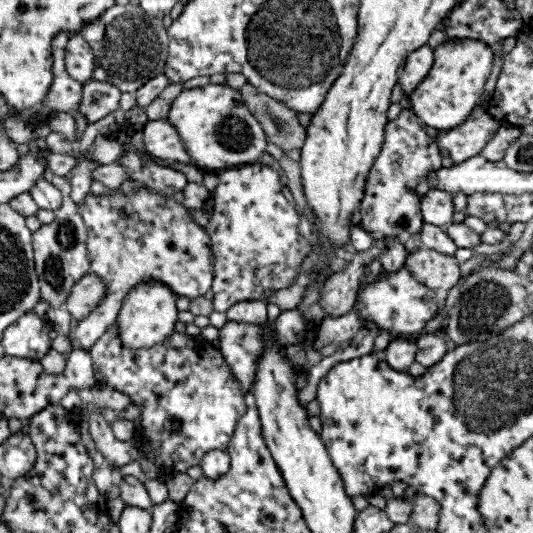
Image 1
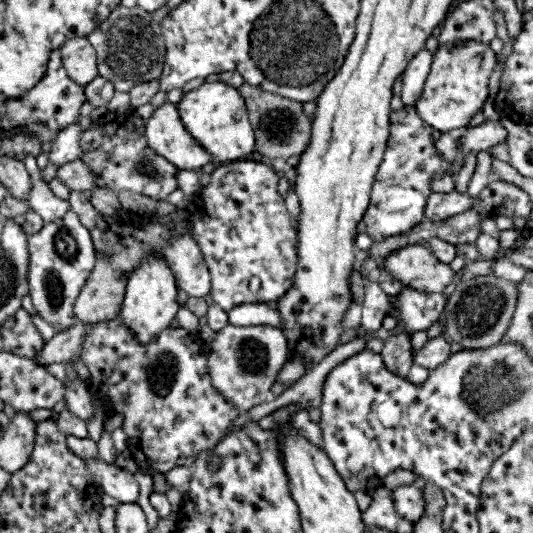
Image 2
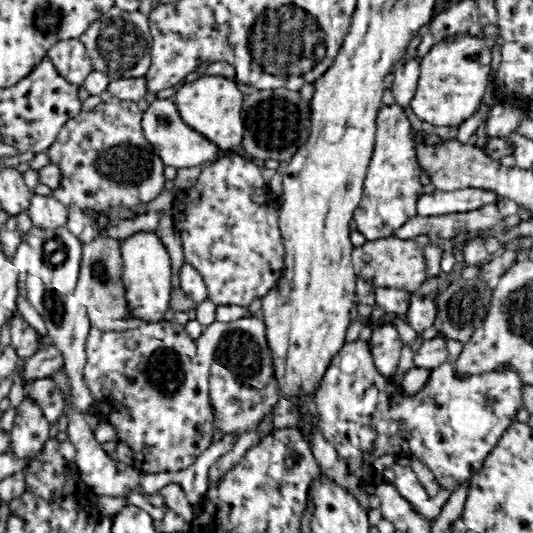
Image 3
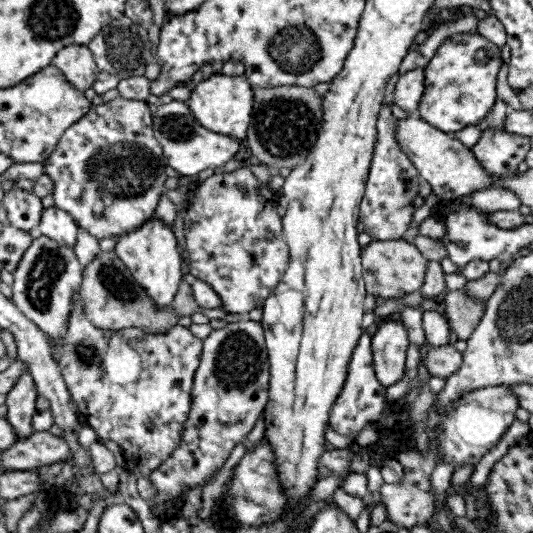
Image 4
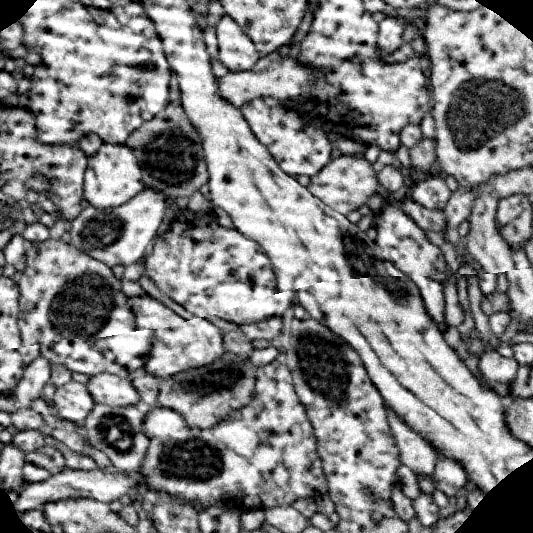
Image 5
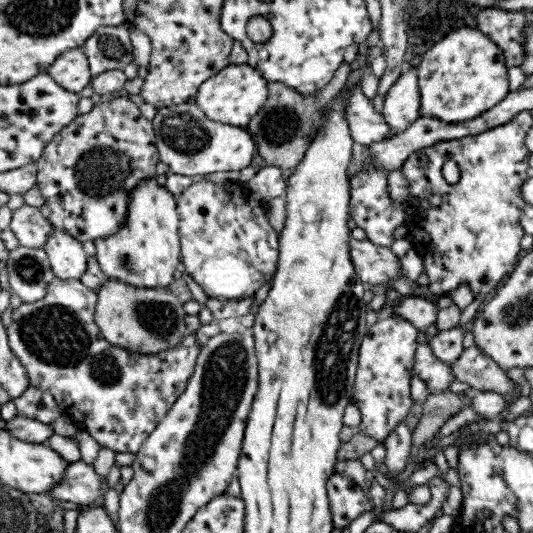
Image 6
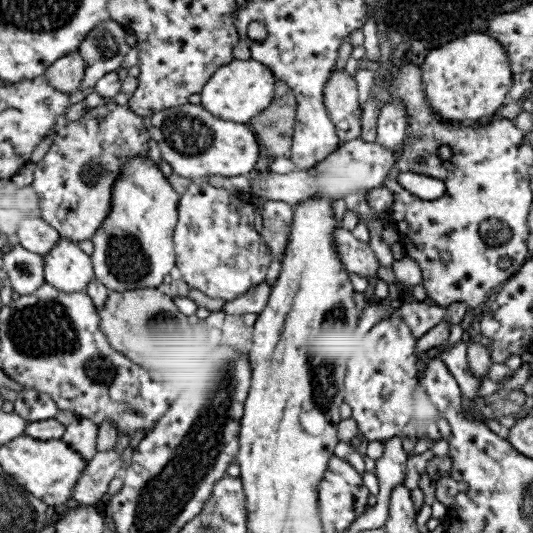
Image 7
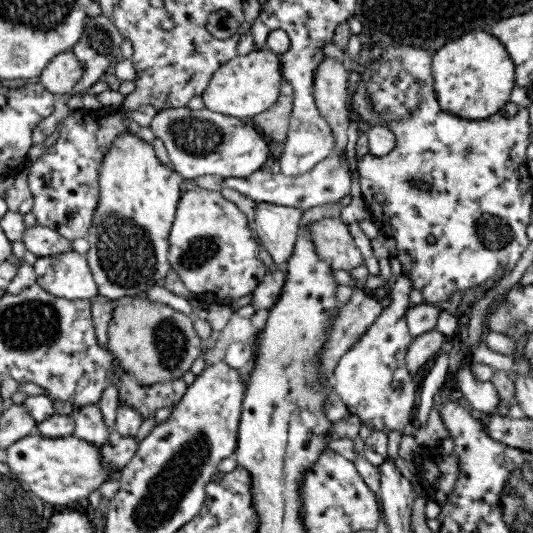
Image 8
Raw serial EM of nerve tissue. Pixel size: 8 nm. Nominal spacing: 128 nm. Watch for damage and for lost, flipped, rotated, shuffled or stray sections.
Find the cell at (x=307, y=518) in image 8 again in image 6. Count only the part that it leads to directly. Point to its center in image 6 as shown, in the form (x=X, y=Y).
(x=346, y=501)

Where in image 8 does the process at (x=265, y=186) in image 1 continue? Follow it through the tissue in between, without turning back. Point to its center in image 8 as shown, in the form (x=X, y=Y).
(x=210, y=245)

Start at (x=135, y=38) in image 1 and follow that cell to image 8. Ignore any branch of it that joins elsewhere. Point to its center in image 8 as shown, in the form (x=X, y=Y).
(x=100, y=45)

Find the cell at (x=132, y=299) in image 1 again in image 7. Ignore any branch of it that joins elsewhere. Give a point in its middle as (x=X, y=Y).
(x=134, y=249)

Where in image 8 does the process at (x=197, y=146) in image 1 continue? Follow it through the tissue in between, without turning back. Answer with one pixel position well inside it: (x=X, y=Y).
(x=248, y=85)

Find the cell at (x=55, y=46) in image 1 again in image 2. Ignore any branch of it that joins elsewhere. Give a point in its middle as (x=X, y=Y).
(x=55, y=104)

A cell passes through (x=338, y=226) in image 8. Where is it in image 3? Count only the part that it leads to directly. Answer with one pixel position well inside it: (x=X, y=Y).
(x=390, y=262)

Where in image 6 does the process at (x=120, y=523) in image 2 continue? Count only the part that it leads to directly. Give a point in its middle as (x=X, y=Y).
(x=94, y=526)

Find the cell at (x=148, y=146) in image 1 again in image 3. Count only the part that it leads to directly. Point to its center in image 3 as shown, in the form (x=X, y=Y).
(x=179, y=147)

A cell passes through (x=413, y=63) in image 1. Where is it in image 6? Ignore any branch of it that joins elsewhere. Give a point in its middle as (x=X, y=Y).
(x=402, y=104)

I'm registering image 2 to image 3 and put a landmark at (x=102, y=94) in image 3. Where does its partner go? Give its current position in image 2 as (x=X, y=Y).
(x=110, y=98)

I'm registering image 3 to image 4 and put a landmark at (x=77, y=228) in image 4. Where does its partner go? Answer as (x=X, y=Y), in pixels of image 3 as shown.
(x=69, y=224)

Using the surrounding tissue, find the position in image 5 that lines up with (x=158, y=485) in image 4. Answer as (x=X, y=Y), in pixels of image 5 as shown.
(x=352, y=497)

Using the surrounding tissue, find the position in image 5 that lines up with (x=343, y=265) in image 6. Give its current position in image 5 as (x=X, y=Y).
(x=311, y=213)

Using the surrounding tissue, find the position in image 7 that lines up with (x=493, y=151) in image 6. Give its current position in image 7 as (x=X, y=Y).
(x=493, y=151)

